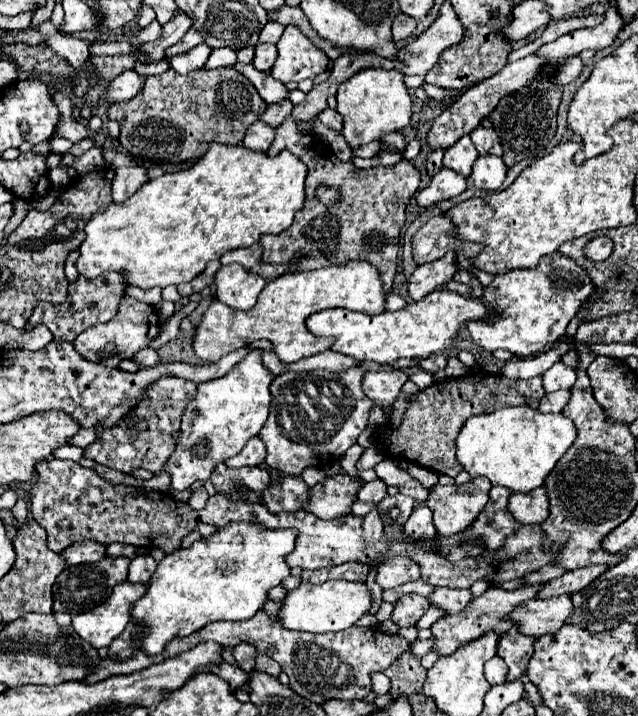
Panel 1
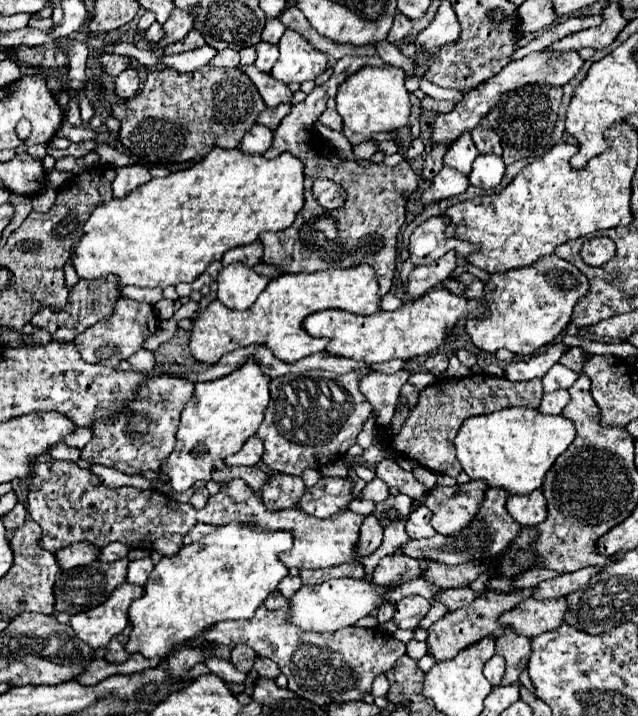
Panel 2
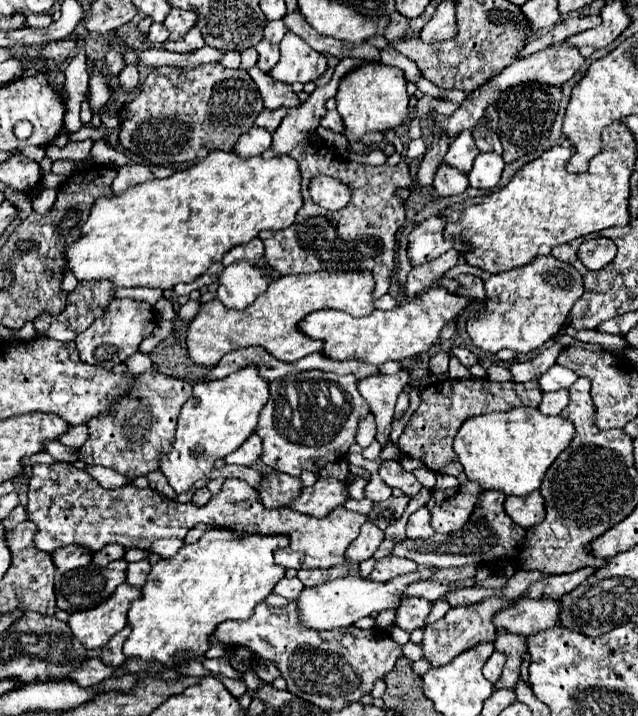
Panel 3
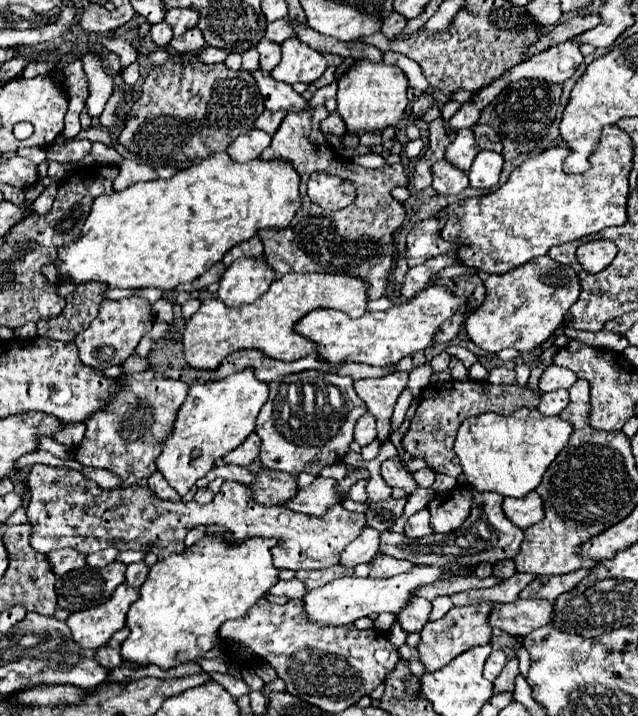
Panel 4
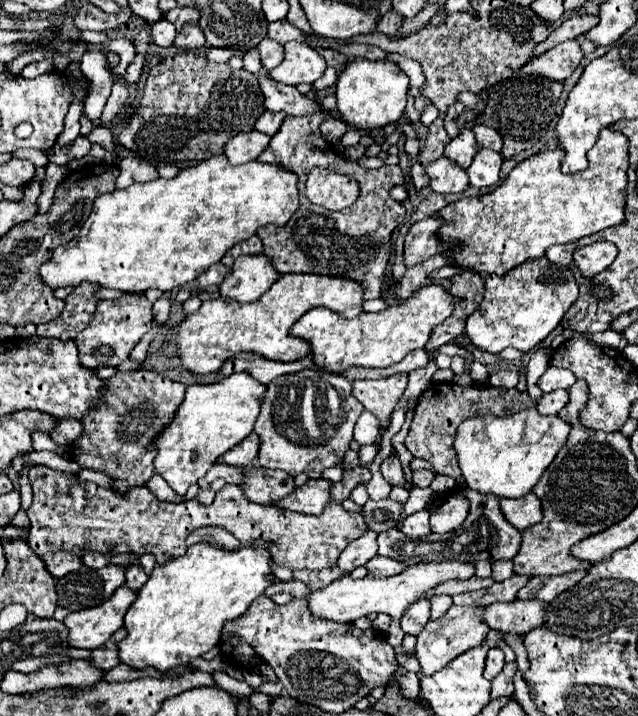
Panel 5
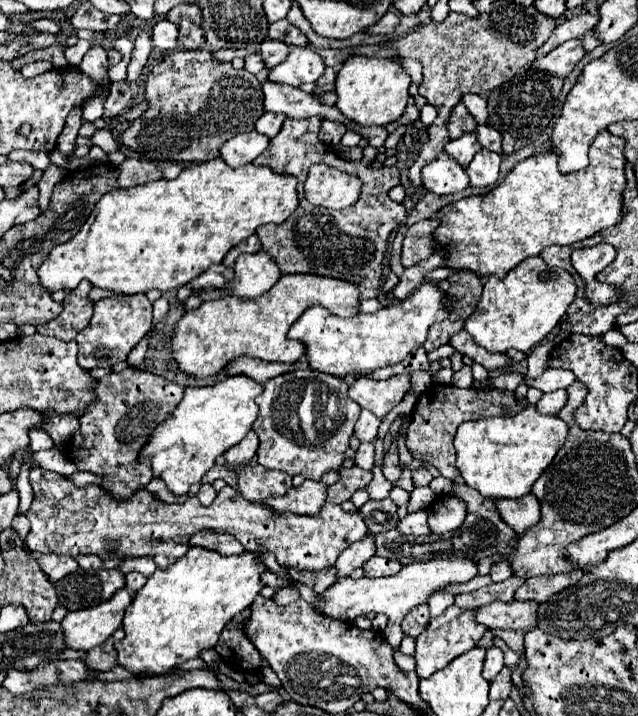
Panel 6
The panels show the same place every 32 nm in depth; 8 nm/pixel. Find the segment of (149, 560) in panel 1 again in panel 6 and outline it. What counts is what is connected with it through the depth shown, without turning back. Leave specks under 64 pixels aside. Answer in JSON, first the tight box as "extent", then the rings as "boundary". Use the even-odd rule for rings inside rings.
{"extent":[126,572,146,592],"boundary":[[[130,572],[130,574],[126,576],[126,588],[132,590],[132,592],[138,592],[144,584],[146,584],[146,576],[142,576],[142,574],[138,574],[138,572]]]}

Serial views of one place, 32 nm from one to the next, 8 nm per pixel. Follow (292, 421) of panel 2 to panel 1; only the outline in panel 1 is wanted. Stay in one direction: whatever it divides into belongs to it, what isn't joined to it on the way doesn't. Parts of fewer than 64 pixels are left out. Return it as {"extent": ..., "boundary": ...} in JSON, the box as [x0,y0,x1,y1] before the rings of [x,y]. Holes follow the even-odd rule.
{"extent":[260,364,378,476],"boundary":[[[360,364],[350,368],[348,372],[342,374],[334,374],[334,372],[324,372],[324,370],[316,370],[316,372],[286,372],[282,376],[276,376],[272,382],[272,404],[270,404],[270,414],[268,420],[264,424],[264,428],[260,430],[260,438],[266,444],[266,458],[264,462],[280,472],[280,474],[288,474],[288,476],[300,476],[304,468],[314,466],[314,468],[322,468],[330,462],[336,462],[338,456],[342,456],[352,444],[356,444],[358,434],[366,428],[368,424],[368,414],[372,408],[372,402],[364,396],[362,392],[362,376],[368,370],[378,368],[378,364]],[[330,382],[336,382],[342,386],[342,398],[336,398],[336,394],[330,388]]]}

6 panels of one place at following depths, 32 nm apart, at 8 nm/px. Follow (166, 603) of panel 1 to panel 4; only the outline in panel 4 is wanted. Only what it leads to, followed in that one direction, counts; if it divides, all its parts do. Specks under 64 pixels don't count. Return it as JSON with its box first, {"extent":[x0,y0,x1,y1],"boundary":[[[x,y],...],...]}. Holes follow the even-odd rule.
{"extent":[120,536,278,670],"boundary":[[[206,536],[204,540],[192,544],[182,554],[174,554],[166,560],[160,560],[152,566],[148,580],[140,588],[140,598],[130,606],[126,616],[126,626],[130,628],[130,636],[122,642],[120,654],[124,662],[136,666],[156,664],[162,670],[170,670],[182,662],[196,660],[204,656],[218,644],[218,630],[226,620],[242,618],[252,604],[266,596],[268,588],[278,582],[278,568],[272,564],[270,548],[276,546],[278,540],[268,538],[252,538],[242,544],[228,544],[222,538]]]}

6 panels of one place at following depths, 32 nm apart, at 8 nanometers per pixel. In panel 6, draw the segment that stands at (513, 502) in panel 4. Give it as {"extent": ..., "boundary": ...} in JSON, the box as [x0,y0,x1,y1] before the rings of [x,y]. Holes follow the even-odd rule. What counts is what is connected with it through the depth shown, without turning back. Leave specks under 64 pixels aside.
{"extent":[496,494,540,536],"boundary":[[[526,494],[524,498],[498,499],[496,510],[502,520],[520,536],[540,520],[540,504],[534,494]]]}

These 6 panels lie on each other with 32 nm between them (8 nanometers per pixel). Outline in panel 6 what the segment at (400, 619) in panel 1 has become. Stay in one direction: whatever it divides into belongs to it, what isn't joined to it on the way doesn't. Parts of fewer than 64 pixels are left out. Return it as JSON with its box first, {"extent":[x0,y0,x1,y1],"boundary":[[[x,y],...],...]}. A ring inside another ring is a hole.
{"extent":[402,604,430,638],"boundary":[[[424,604],[424,606],[418,606],[418,608],[414,608],[412,612],[408,612],[408,616],[404,618],[404,622],[402,622],[402,630],[404,630],[406,636],[410,636],[410,638],[418,638],[418,636],[426,630],[428,620],[430,620],[428,606],[426,606],[426,604]]]}

